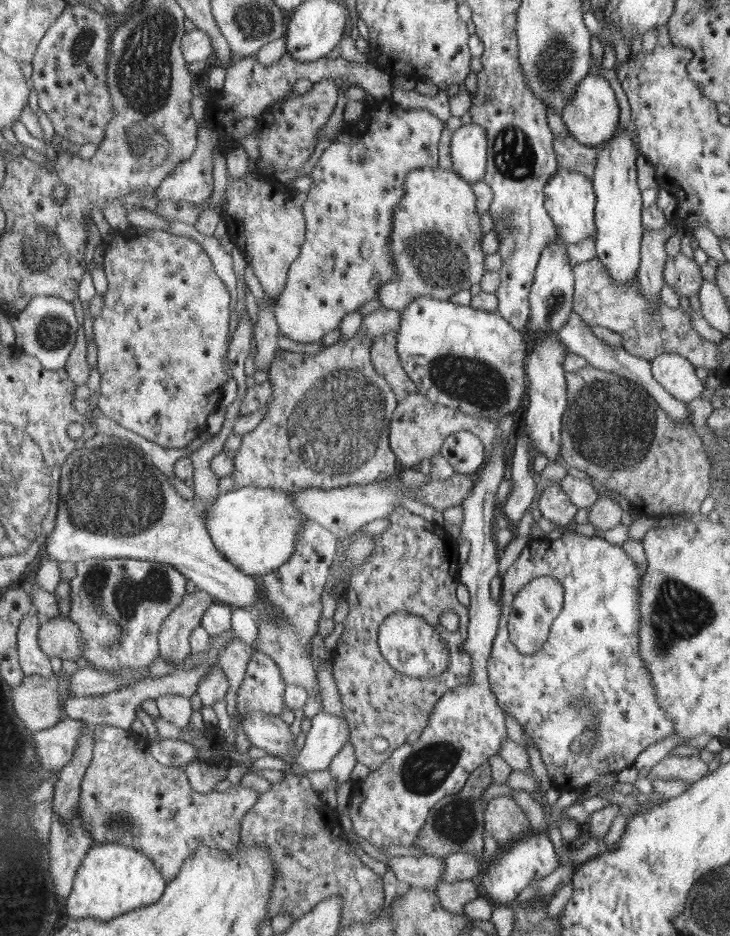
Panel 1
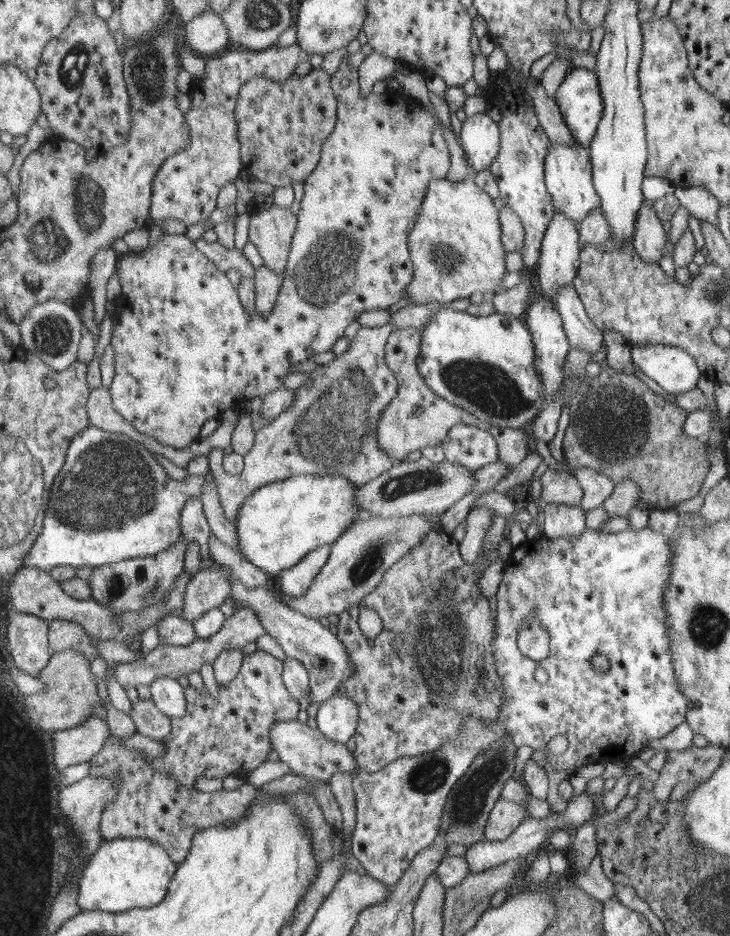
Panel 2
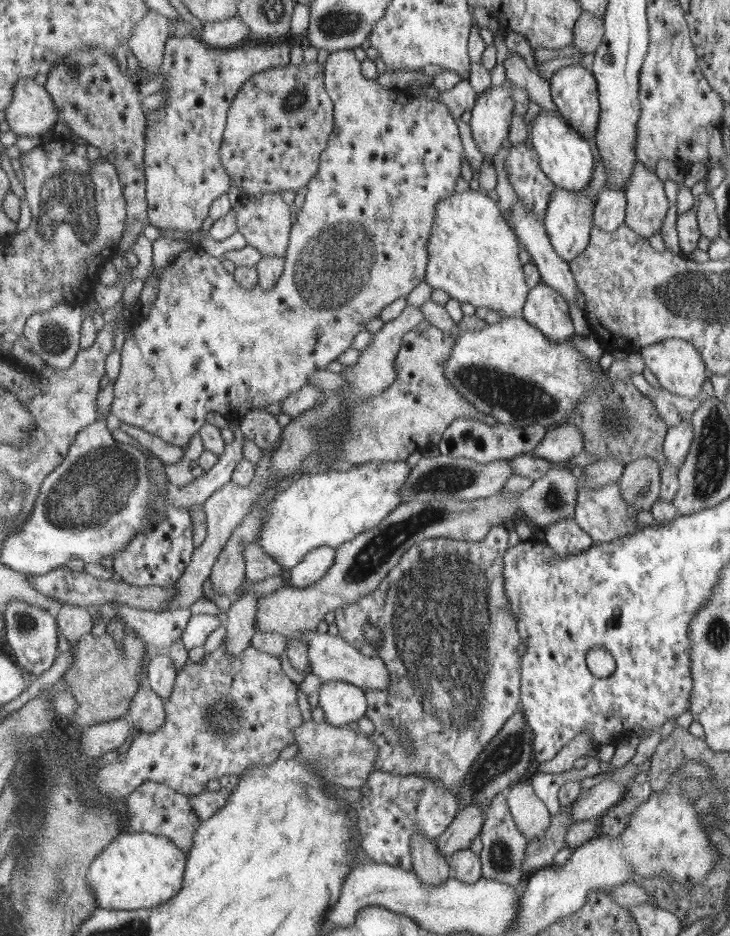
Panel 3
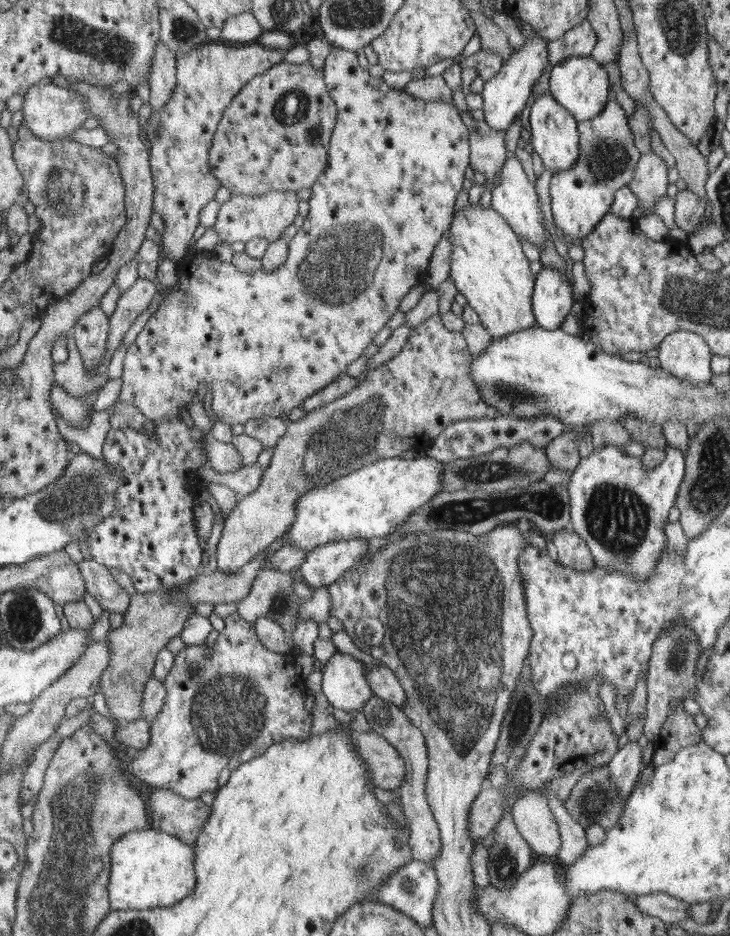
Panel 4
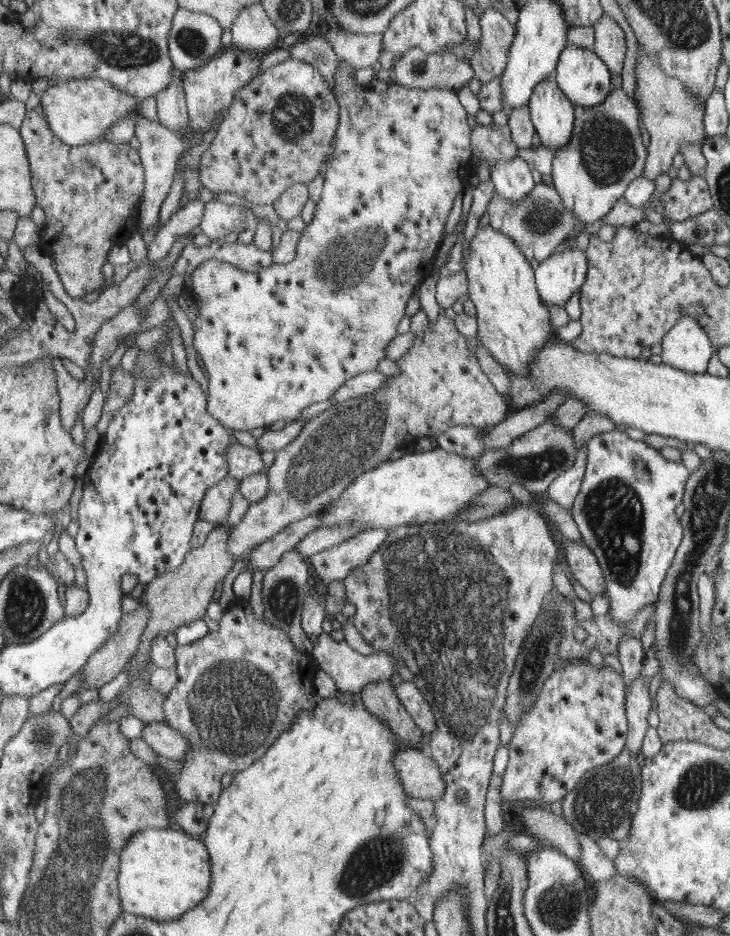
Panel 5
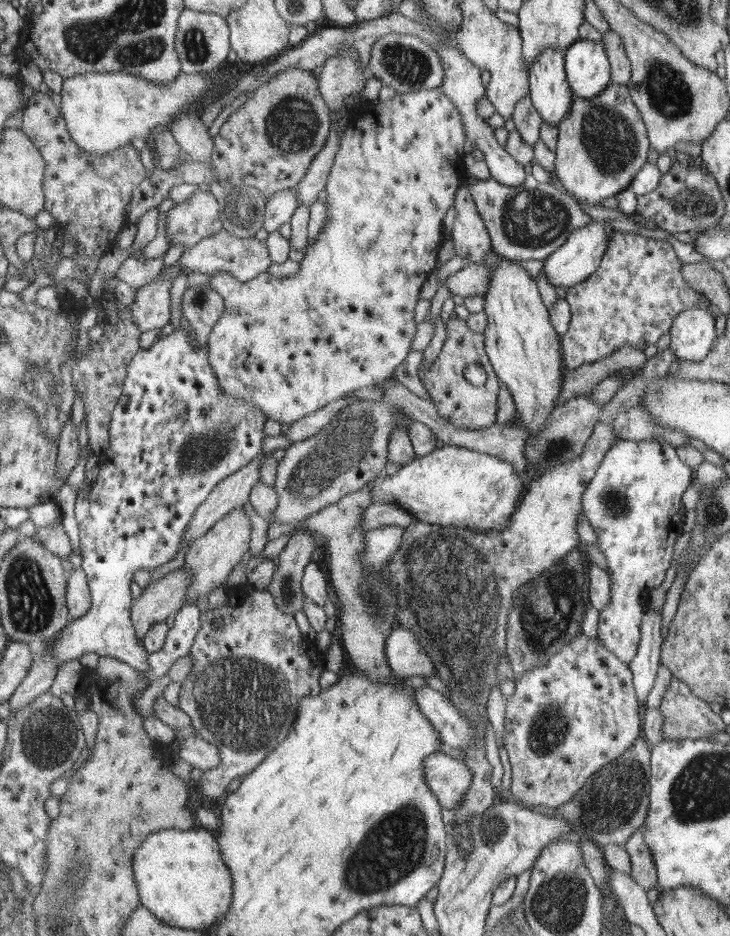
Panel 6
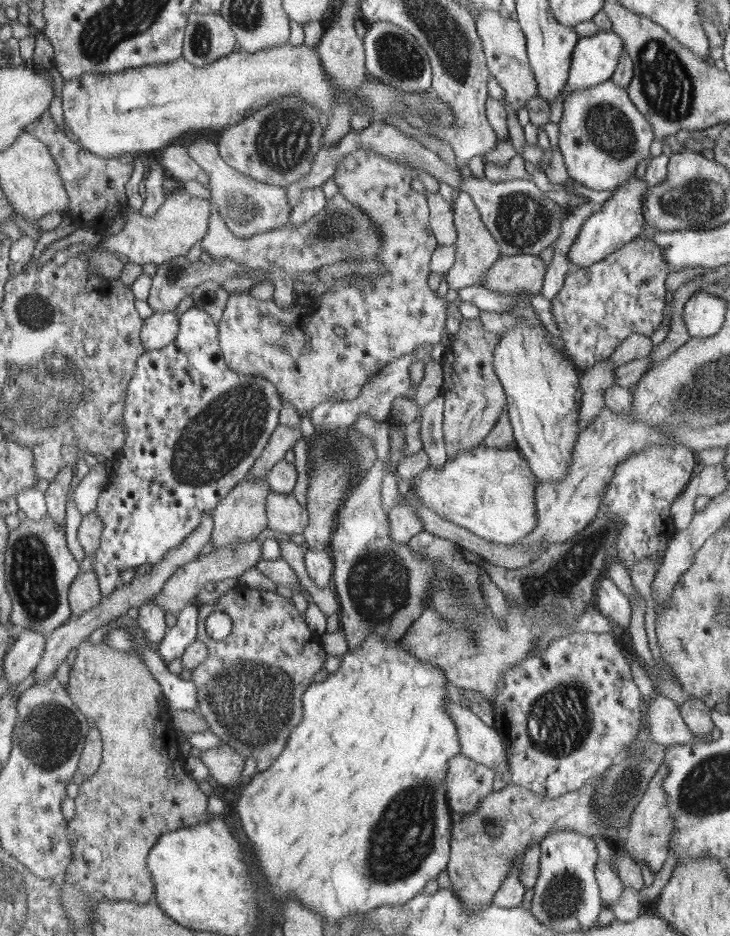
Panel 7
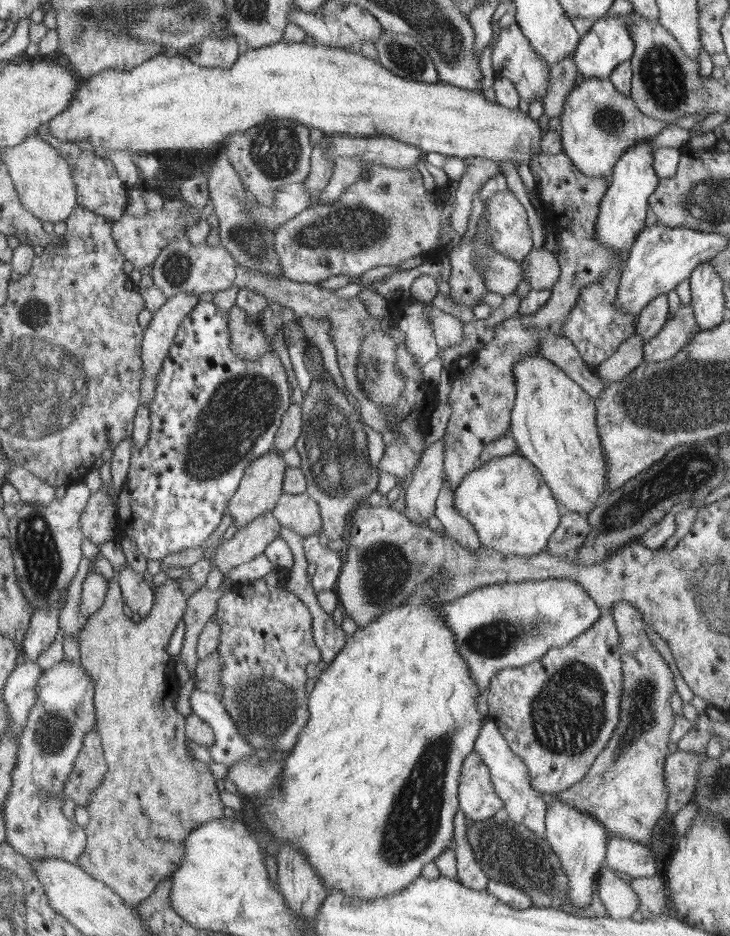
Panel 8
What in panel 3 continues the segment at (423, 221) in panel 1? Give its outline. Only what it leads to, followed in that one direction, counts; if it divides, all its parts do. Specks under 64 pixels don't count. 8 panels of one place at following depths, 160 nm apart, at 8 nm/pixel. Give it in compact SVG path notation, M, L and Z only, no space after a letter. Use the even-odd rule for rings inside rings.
M468 190L462 193L457 192L448 198L443 198L443 200L437 204L436 221L428 242L429 264L427 265L425 281L430 284L432 288L440 288L446 291L452 299L459 300L461 303L470 302L476 309L491 308L491 310L497 310L501 318L506 316L510 318L520 318L523 316L523 306L527 299L527 294L530 292L530 289L534 288L541 281L541 276L537 266L532 261L523 266L520 264L518 253L521 251L521 248L518 247L516 238L515 232L506 222L506 219L504 219L504 210L500 210L500 201L496 201L496 198L488 197L488 192Z

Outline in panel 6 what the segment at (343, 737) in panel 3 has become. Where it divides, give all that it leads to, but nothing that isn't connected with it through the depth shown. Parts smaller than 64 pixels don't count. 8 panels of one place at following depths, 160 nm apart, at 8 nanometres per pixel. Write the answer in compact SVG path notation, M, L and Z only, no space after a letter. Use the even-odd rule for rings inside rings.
M434 752L425 758L424 768L425 781L444 809L456 809L473 782L469 766L448 754Z

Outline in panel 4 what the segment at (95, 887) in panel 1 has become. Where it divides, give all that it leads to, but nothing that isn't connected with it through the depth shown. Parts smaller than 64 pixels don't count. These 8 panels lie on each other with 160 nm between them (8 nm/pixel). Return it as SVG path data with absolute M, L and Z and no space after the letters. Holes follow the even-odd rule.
M156 830L132 831L112 846L111 879L108 894L112 910L170 908L187 897L196 887L195 848L176 836Z

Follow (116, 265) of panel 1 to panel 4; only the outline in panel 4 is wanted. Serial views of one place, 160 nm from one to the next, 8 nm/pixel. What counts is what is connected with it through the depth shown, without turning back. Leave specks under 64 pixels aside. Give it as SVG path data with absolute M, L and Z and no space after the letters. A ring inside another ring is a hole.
M334 47L332 52L328 55L328 58L325 60L325 66L323 69L323 77L327 85L327 89L330 91L330 95L336 101L336 106L339 107L339 122L335 128L335 134L332 134L331 149L328 150L328 166L327 169L321 173L321 177L315 182L311 187L312 194L309 200L309 213L308 216L304 219L303 227L298 229L298 232L294 237L292 237L289 243L289 255L284 263L282 263L274 272L270 273L269 270L261 270L261 272L252 272L245 273L244 269L241 269L241 266L234 266L232 262L222 262L218 258L208 258L208 256L202 256L198 258L186 258L186 263L181 261L182 272L184 272L184 278L180 276L176 285L168 289L168 297L164 300L159 306L158 311L154 315L150 316L142 332L136 336L136 340L130 344L127 348L126 357L124 357L124 365L122 370L122 389L120 392L120 397L117 400L117 404L124 402L124 404L132 404L134 408L138 408L144 418L148 420L150 424L158 424L162 420L172 420L172 418L182 418L181 409L185 408L189 411L190 402L196 397L201 397L204 392L207 392L207 386L210 386L212 391L212 409L214 413L217 414L220 421L223 421L226 424L244 424L252 419L260 419L262 417L280 417L281 414L289 415L290 411L293 408L300 407L306 399L310 399L312 395L320 393L320 390L323 390L325 386L331 385L340 378L340 375L346 372L348 366L352 362L360 358L360 354L364 352L366 346L372 344L372 338L386 326L386 322L396 314L398 306L401 305L401 301L411 292L412 284L418 282L418 274L420 270L426 270L428 268L428 262L430 262L431 254L433 253L434 247L438 244L438 241L441 239L441 236L451 228L452 216L454 214L454 202L456 202L456 196L458 192L462 190L462 184L464 184L464 176L466 176L466 168L471 164L468 164L468 128L466 124L462 124L460 120L460 113L453 103L444 102L444 101L428 101L424 99L416 98L415 95L409 93L405 88L400 90L395 90L390 88L386 84L384 79L372 77L367 70L360 66L358 63L358 55L356 51L346 50L340 47Z

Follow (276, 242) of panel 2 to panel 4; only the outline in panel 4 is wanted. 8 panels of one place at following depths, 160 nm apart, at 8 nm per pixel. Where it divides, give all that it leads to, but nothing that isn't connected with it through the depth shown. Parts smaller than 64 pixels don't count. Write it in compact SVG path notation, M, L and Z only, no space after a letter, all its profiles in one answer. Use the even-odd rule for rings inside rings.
M274 191L262 196L232 196L220 205L213 229L220 241L227 243L245 242L255 238L265 238L269 244L278 240L280 235L299 214L297 191Z

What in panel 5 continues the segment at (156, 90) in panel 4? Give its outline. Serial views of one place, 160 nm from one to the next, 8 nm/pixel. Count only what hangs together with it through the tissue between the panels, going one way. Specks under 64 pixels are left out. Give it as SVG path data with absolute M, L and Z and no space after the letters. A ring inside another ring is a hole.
M174 69L173 81L163 92L156 94L156 98L159 123L162 126L176 134L189 126L183 80L178 72L174 73Z

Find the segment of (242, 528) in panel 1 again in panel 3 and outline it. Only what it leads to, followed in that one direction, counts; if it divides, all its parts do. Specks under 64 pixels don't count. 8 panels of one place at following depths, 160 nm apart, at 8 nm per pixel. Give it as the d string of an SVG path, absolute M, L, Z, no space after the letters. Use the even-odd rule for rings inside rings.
M370 461L362 465L356 465L351 470L344 471L317 471L306 473L298 481L294 481L290 487L279 490L273 500L267 502L265 520L261 528L261 536L256 544L260 545L276 562L284 569L291 569L300 564L303 558L312 549L329 546L337 548L346 541L363 532L380 525L401 504L401 488L410 477L410 466L406 461Z

